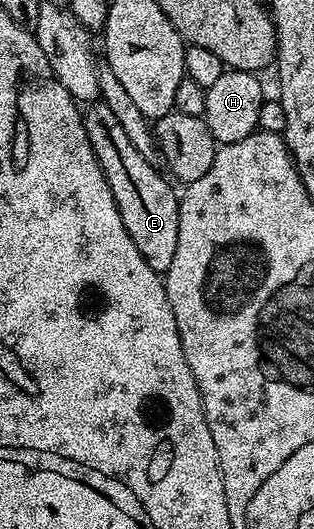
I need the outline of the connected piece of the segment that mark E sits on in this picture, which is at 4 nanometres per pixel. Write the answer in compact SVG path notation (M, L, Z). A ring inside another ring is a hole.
M100 100L90 103L82 111L82 116L85 132L89 136L93 152L101 164L103 175L113 192L113 200L117 204L121 220L125 224L133 244L137 244L141 256L145 256L149 268L165 272L169 268L169 264L173 264L173 255L177 253L177 224L179 223L179 198L177 194L171 191L170 184L151 167L152 163L149 159L141 156L141 152L137 152L137 148L133 148L129 136L125 136L125 128L121 128L117 116L104 102Z

